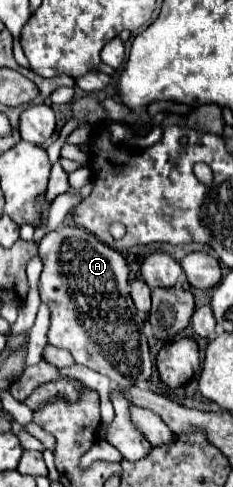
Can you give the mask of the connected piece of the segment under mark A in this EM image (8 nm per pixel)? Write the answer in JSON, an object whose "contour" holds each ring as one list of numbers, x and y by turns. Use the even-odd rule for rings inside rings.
{"contour":[[60,227,48,233,40,241,40,259,44,263,40,275,40,299,50,307,50,329,46,333,48,343,60,349,68,349,76,363,110,377,114,385,130,387,140,379,148,379,152,373,152,361,148,343,142,335,144,321,138,317,138,311,128,293,126,259,80,227]]}

